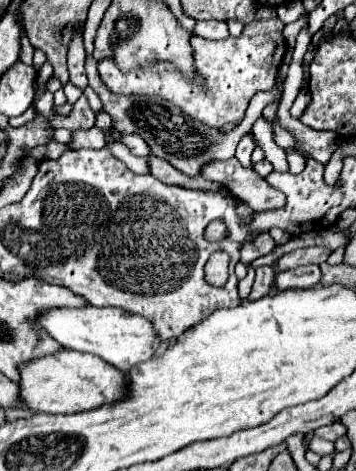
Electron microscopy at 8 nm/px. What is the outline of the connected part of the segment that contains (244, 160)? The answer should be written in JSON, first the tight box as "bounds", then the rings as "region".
{"bounds":[235,133,255,167],"region":[[[247,133],[247,135],[241,139],[241,143],[239,143],[239,147],[237,147],[237,153],[235,153],[235,157],[239,159],[239,163],[241,163],[243,167],[251,167],[251,165],[253,165],[253,163],[251,163],[251,153],[253,153],[253,149],[255,149],[255,143],[253,143],[251,135]]]}

